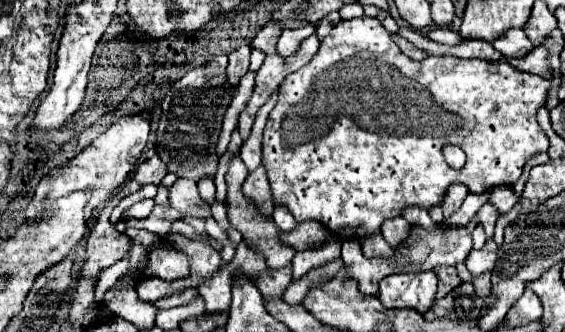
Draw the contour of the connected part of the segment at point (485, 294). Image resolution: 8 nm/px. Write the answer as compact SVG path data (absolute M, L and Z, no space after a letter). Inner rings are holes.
M481 275L481 279L473 279L473 285L479 291L477 296L483 297L483 299L491 299L491 279L489 279L489 275Z

